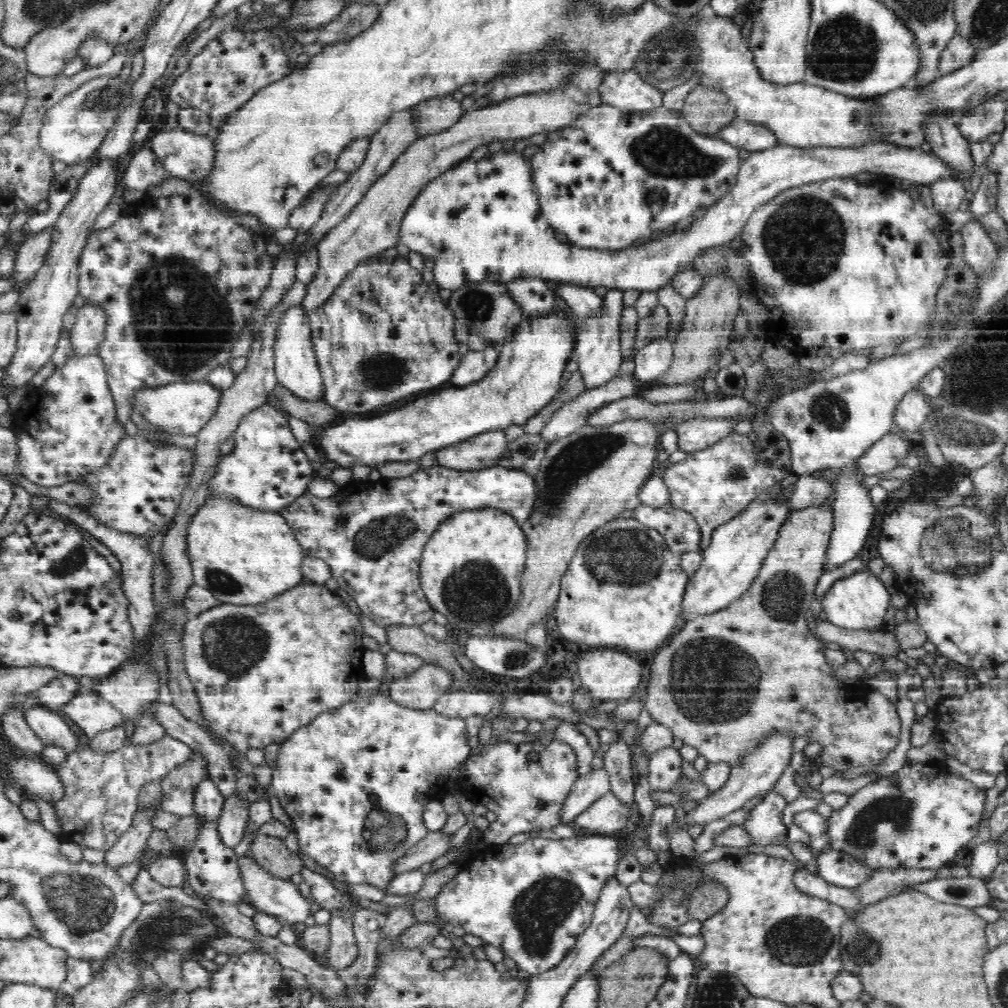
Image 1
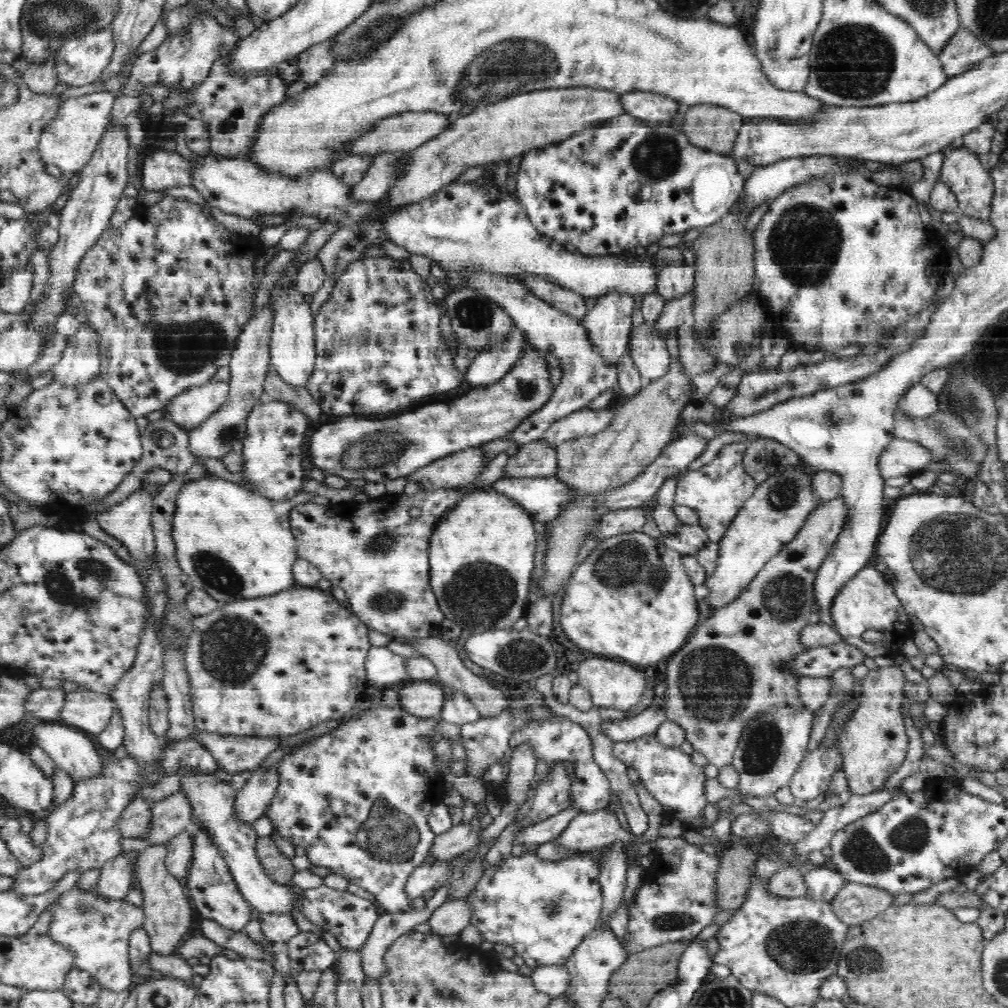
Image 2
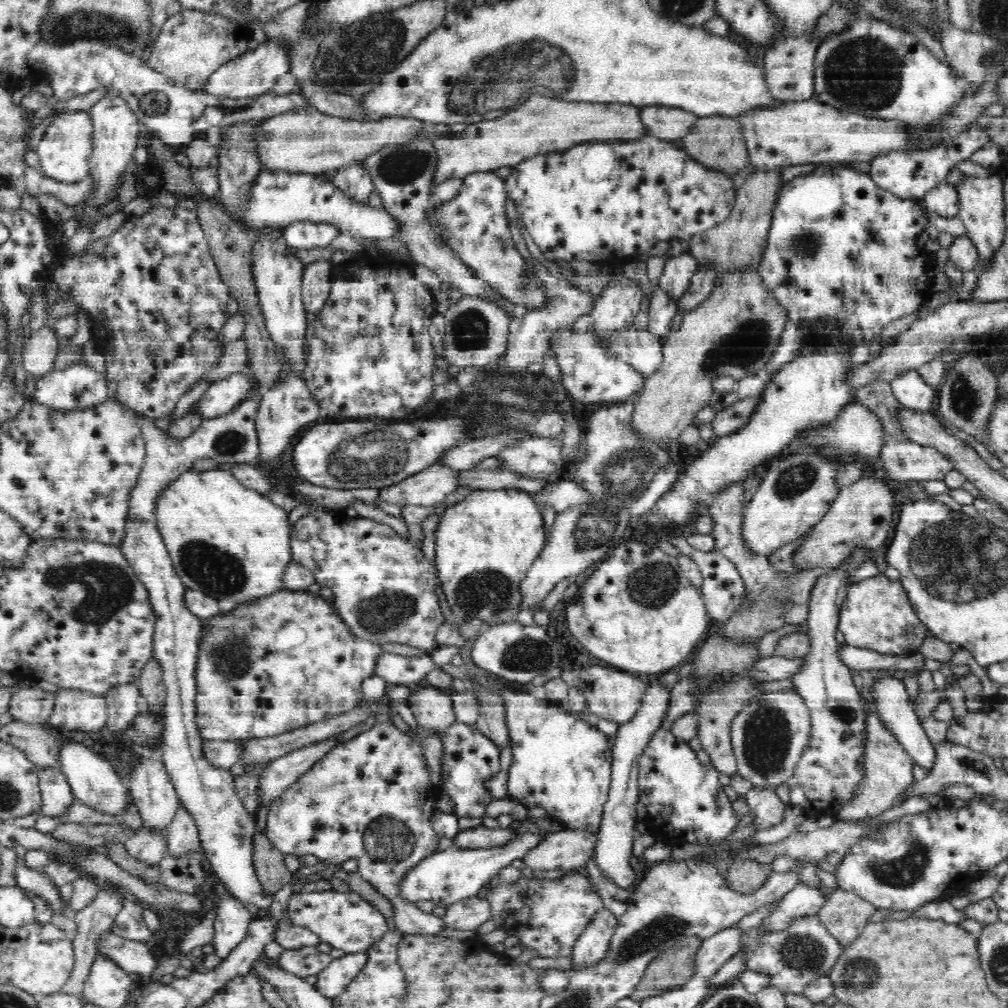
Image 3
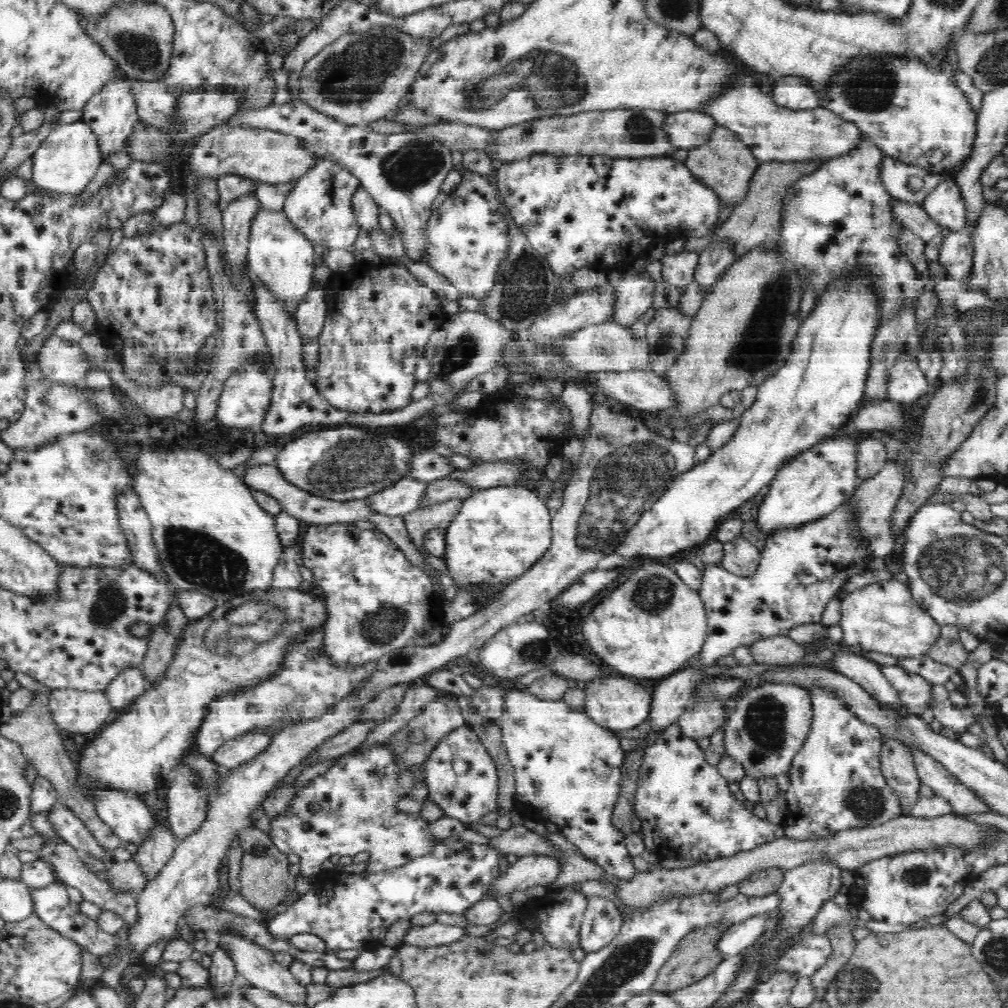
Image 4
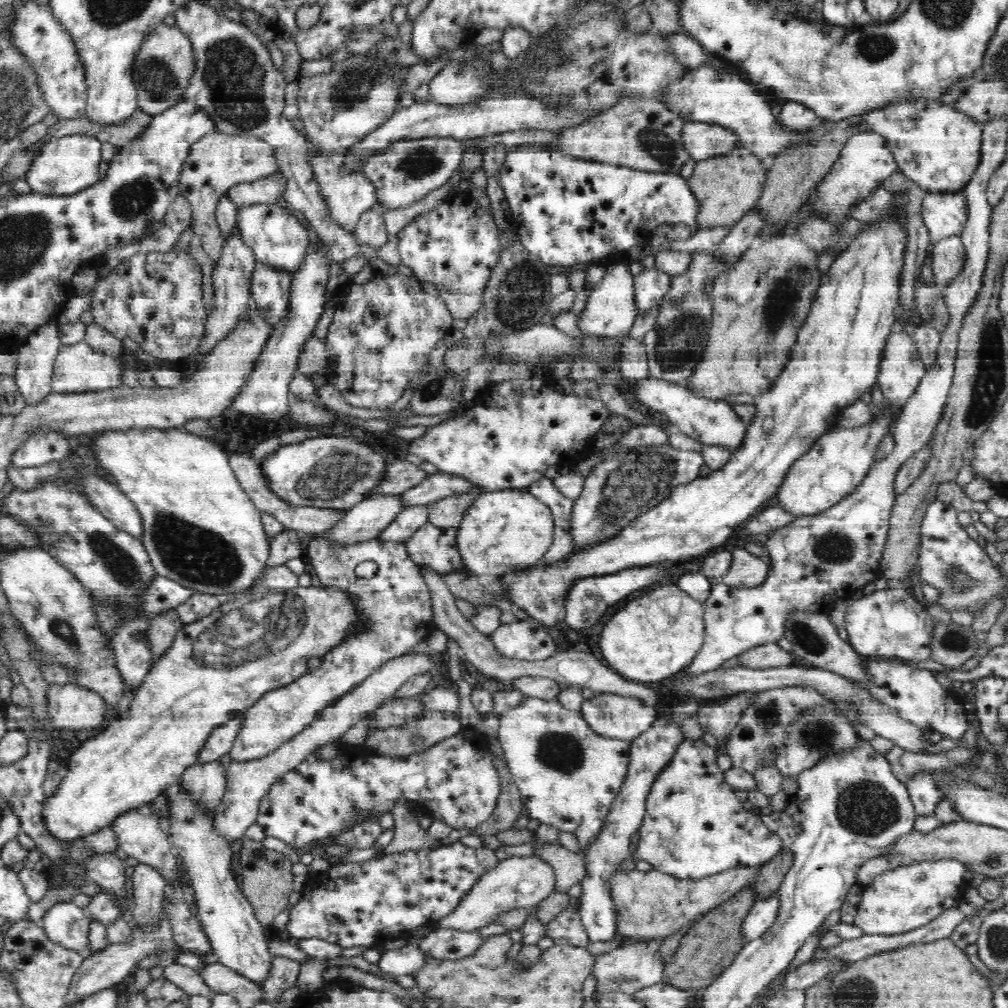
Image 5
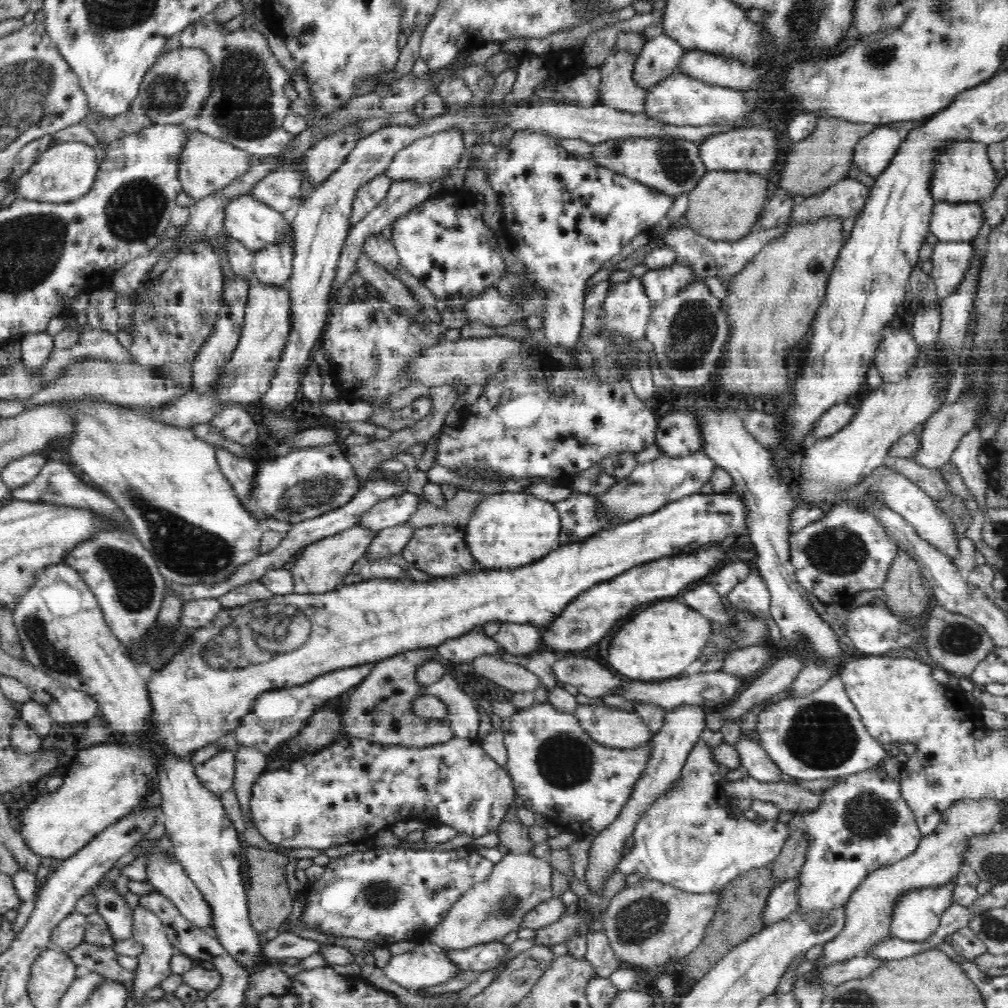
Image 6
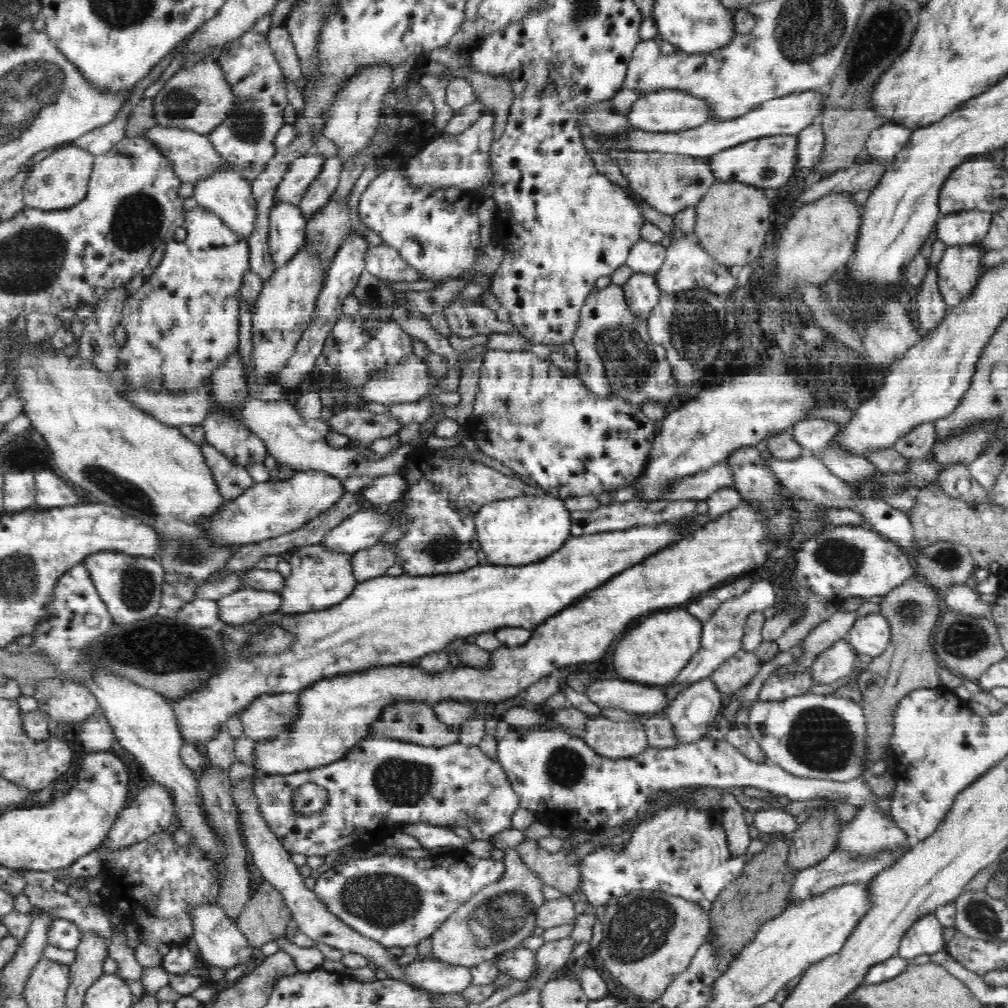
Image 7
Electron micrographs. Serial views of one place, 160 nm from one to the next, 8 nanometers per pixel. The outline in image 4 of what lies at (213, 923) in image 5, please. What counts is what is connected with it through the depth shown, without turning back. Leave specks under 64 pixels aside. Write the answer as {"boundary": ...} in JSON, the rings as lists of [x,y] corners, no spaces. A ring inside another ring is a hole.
{"boundary":[[[224,932],[220,944],[226,946],[224,951],[226,951],[231,962],[234,962],[235,970],[238,971],[238,974],[244,976],[251,985],[263,988],[275,994],[280,1000],[290,1004],[304,1005],[306,1003],[306,987],[296,981],[296,977],[292,975],[289,969],[280,966],[274,960],[272,951],[233,932]]]}

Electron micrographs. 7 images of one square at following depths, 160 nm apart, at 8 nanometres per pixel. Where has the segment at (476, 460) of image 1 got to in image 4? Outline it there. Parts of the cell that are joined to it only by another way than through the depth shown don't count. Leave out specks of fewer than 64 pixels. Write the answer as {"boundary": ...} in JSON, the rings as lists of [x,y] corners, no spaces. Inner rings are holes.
{"boundary":[[[404,477],[380,492],[375,492],[366,498],[369,516],[404,516],[420,509],[420,502],[424,500],[424,492],[428,483],[418,481],[412,477]]]}

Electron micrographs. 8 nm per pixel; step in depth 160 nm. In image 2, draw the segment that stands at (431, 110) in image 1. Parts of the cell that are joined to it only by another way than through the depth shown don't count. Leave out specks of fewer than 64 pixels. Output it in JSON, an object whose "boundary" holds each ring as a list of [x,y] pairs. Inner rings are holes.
{"boundary":[[[420,111],[407,112],[402,115],[389,116],[376,120],[370,129],[366,129],[360,136],[354,138],[348,154],[355,156],[374,157],[385,155],[388,150],[404,150],[404,154],[422,147],[422,144],[433,140],[438,134],[451,124],[451,118],[442,114]]]}

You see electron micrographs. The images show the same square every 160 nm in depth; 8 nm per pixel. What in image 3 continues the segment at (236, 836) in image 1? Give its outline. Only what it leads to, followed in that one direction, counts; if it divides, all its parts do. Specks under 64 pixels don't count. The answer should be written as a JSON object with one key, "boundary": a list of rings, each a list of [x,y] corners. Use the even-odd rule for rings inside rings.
{"boundary":[[[334,737],[316,741],[302,748],[293,750],[271,761],[266,770],[260,774],[258,794],[260,795],[259,806],[268,806],[276,800],[288,786],[298,781],[298,778],[310,770],[324,754],[339,742]]]}

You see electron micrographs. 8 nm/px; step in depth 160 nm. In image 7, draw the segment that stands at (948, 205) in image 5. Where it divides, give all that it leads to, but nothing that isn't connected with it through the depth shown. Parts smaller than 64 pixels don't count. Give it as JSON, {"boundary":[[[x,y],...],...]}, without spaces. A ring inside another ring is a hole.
{"boundary":[[[968,211],[960,214],[942,215],[935,226],[937,239],[950,246],[976,245],[989,232],[992,214],[990,212]]]}

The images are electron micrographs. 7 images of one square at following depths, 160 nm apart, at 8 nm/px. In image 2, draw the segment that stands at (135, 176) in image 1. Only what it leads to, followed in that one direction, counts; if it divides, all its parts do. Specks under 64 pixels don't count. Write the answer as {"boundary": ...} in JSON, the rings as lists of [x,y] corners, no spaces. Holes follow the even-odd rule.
{"boundary":[[[165,149],[156,150],[144,159],[140,180],[146,191],[164,191],[165,189],[192,186],[195,178],[195,166],[175,152]]]}

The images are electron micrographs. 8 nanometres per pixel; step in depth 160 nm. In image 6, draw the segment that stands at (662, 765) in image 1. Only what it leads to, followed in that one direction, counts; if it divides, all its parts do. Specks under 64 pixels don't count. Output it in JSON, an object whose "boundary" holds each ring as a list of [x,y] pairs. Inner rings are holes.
{"boundary":[[[705,738],[699,740],[691,751],[681,776],[673,782],[673,787],[663,792],[635,824],[632,834],[634,848],[628,856],[621,857],[616,865],[622,874],[638,874],[646,880],[655,880],[679,888],[680,891],[702,895],[714,891],[720,892],[731,880],[737,879],[750,869],[770,866],[773,860],[778,858],[790,832],[786,823],[777,819],[765,820],[758,825],[744,816],[744,811],[738,807],[738,799],[728,796],[722,789],[722,785],[727,781],[712,761]]]}

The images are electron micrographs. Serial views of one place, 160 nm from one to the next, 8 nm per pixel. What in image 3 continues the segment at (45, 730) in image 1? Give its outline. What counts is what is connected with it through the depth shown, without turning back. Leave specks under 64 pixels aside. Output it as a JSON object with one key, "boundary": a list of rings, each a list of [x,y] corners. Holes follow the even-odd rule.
{"boundary":[[[61,743],[60,747],[61,773],[66,776],[73,798],[92,808],[94,811],[108,815],[123,815],[128,804],[129,783],[118,777],[114,766],[105,760],[104,755],[92,752],[82,743]]]}

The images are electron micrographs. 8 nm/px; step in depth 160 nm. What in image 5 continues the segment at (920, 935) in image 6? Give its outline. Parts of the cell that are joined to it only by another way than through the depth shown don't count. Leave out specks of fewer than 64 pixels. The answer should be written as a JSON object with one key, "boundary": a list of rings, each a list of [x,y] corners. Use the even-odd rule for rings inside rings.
{"boundary":[[[954,859],[928,862],[909,862],[888,870],[876,876],[870,884],[864,887],[860,895],[860,906],[856,909],[854,924],[866,934],[899,935],[920,927],[926,926],[931,920],[938,918],[943,912],[954,908],[958,903],[964,901],[963,893],[966,891],[967,883],[964,874],[969,868]]]}

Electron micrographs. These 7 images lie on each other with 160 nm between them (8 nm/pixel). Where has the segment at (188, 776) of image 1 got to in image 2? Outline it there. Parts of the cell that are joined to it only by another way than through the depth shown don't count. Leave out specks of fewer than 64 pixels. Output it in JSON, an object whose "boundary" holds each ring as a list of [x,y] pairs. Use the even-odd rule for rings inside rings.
{"boundary":[[[179,789],[178,792],[164,798],[152,805],[152,820],[148,836],[142,836],[151,841],[151,845],[168,843],[174,836],[188,829],[194,833],[196,825],[192,823],[192,805],[186,793]]]}

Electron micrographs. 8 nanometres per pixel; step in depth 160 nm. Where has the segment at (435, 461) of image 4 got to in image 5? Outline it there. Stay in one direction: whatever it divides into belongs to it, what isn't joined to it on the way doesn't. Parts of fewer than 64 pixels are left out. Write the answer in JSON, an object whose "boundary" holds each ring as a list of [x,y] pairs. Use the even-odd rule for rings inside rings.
{"boundary":[[[398,460],[386,466],[384,478],[372,490],[372,495],[382,493],[384,495],[402,495],[406,490],[414,488],[422,480],[426,480],[429,475],[422,469],[422,466],[413,464],[408,460]]]}

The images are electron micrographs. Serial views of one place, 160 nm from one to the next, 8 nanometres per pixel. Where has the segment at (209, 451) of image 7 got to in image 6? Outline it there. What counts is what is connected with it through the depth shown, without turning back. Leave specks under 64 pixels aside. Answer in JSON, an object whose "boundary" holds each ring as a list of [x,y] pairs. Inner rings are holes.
{"boundary":[[[216,447],[216,458],[220,471],[224,473],[224,477],[228,479],[228,483],[232,484],[234,491],[240,501],[247,497],[250,493],[252,482],[257,473],[256,466],[251,460],[240,458],[236,454],[227,449]]]}

